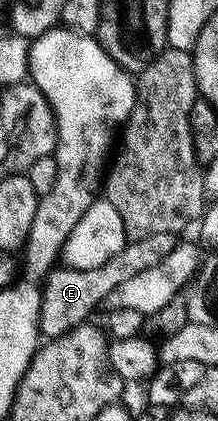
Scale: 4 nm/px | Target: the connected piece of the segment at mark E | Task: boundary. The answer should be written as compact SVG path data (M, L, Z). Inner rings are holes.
M174 233L149 235L145 239L128 240L127 246L121 251L117 251L117 255L113 255L113 259L109 259L109 263L101 263L101 267L92 269L56 267L52 269L41 287L43 298L39 312L40 334L44 338L54 339L84 324L90 318L87 316L98 305L102 306L108 295L117 287L121 287L121 283L125 283L125 279L137 275L137 271L145 271L145 267L160 265L169 255L169 251L173 251L176 243L177 237Z

